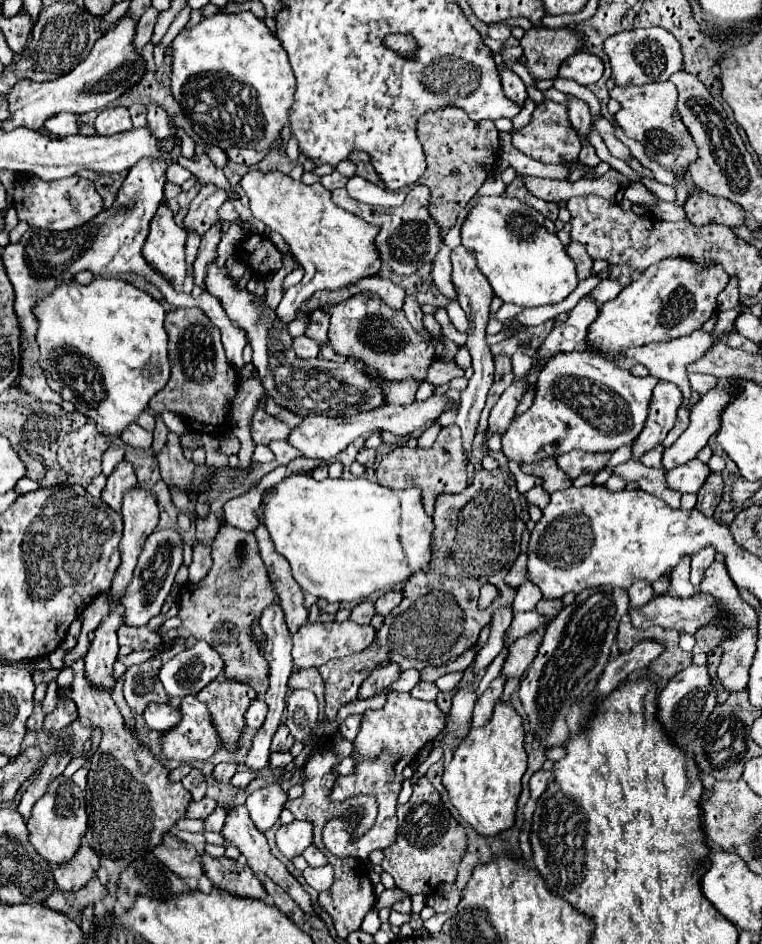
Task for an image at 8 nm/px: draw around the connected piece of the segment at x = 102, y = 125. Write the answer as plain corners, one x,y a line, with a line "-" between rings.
120,105
120,107
102,109
94,121
94,127
96,127
96,135
114,135
130,129
132,121
130,121
128,109

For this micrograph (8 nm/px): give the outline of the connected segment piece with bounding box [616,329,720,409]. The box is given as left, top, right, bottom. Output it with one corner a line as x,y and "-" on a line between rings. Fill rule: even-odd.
694,331
682,339
672,339
672,341
664,341
664,343
650,343
646,347
638,347
638,349
628,349
624,351
624,355
620,359
616,359
616,365
618,367
624,367
624,369
630,369
634,363
642,363
650,369
652,375
656,375
658,379
664,379
664,381
672,381
680,387
682,395
684,395
684,407
690,409
690,397
692,397
692,387
688,383
688,371
686,367
694,361
698,361
702,355
706,355
706,351
710,351
710,347
714,343
718,343
720,339
714,339
714,335
710,335
708,331

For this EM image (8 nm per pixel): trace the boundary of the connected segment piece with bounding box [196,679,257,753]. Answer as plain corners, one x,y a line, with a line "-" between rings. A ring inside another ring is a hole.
214,681
206,685
196,699
206,703
212,723
220,735
220,747
230,753
238,751
238,741
242,737
242,729
246,727
246,707
257,698
256,693
238,683
238,681

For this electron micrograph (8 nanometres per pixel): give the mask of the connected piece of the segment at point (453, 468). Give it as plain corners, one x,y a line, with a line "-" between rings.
456,423
442,427
430,449
410,449
404,445
386,453
376,469
376,481
386,487
420,487
426,513
432,515
438,493
460,493
466,487
466,451
462,451
462,437

